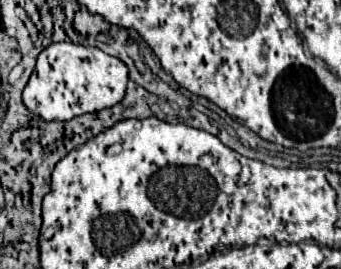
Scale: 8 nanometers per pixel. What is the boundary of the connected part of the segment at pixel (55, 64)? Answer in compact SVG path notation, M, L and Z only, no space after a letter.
M51 43L37 57L35 69L23 89L23 103L43 121L69 121L77 115L117 105L125 95L125 87L127 67L121 59L107 55L97 47Z

